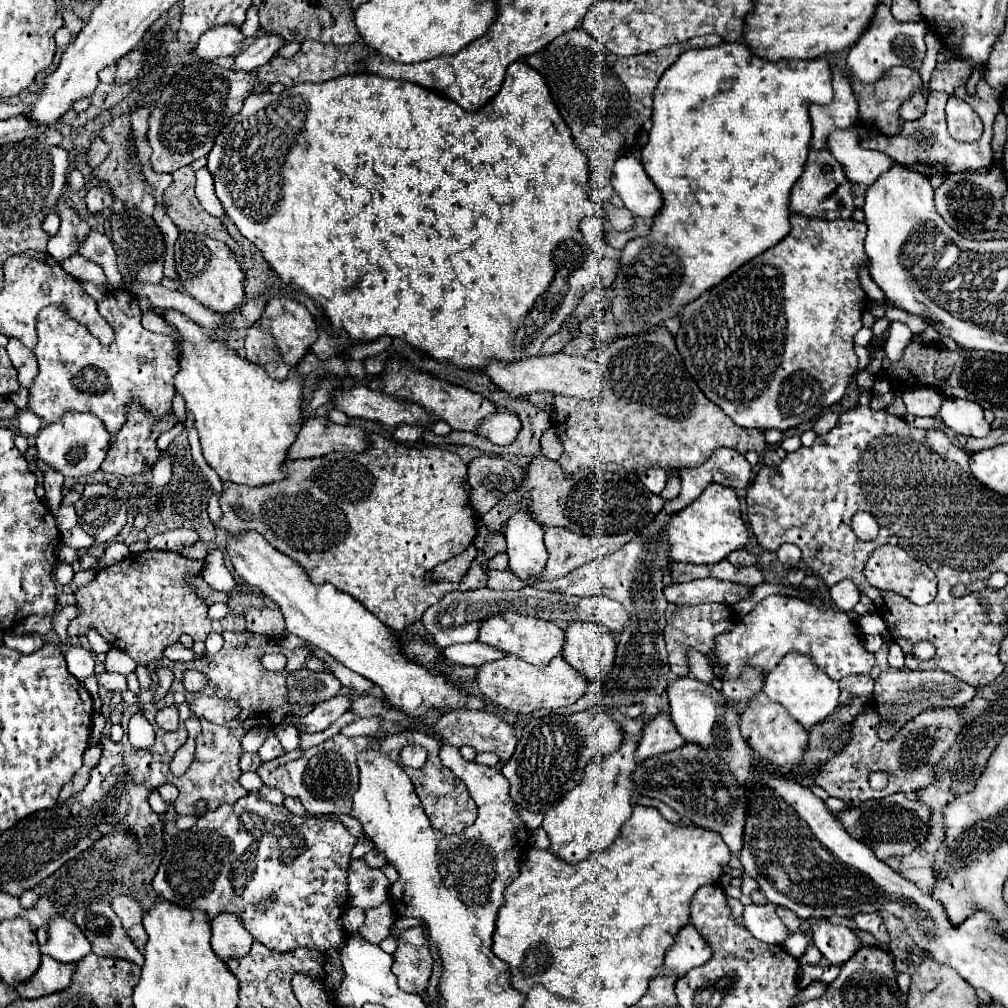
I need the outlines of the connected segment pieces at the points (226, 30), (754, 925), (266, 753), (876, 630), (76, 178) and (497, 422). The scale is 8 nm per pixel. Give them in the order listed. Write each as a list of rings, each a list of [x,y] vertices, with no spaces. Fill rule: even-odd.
[[[224,24],[222,28],[212,28],[210,32],[204,32],[192,48],[192,54],[196,54],[196,58],[200,60],[214,60],[220,56],[236,54],[242,44],[244,36],[240,28]]]
[[[773,903],[746,906],[744,920],[750,934],[766,944],[784,944],[788,938],[788,930],[780,922],[776,914],[776,905]]]
[[[270,734],[270,736],[264,740],[264,744],[262,744],[262,748],[258,750],[258,754],[260,754],[260,758],[266,760],[266,762],[282,756],[282,746],[280,746],[276,734]]]
[[[868,614],[868,616],[858,618],[858,626],[864,634],[880,634],[887,629],[886,622],[878,614]]]
[[[74,166],[74,170],[70,172],[69,182],[68,189],[71,191],[78,192],[85,188],[84,177],[76,166]]]
[[[496,412],[494,416],[486,420],[486,436],[492,444],[498,444],[498,446],[506,446],[514,442],[520,428],[522,426],[520,426],[518,416],[508,414],[508,412]]]

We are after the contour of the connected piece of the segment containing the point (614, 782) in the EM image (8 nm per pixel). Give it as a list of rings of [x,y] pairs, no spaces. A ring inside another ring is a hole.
[[[624,742],[622,748],[602,762],[588,764],[582,782],[570,790],[554,808],[544,814],[542,828],[550,838],[550,852],[568,864],[578,864],[586,860],[588,854],[608,848],[620,832],[620,826],[630,818],[632,812],[632,784],[630,772],[636,766],[634,758],[636,744]]]

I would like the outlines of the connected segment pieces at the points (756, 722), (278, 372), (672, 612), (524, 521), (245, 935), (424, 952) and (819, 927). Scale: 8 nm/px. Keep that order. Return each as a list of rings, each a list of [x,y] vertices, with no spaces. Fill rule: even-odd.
[[[762,692],[762,696],[758,696],[756,700],[748,702],[748,708],[742,710],[740,714],[740,732],[744,736],[744,740],[748,742],[748,746],[770,758],[776,764],[798,764],[802,760],[802,752],[806,748],[806,740],[808,740],[808,732],[804,730],[804,726],[800,722],[796,722],[788,710],[778,704],[768,700],[768,696]]]
[[[256,324],[248,330],[246,344],[244,344],[246,360],[258,366],[264,366],[266,374],[274,380],[286,380],[290,366],[282,364],[282,358],[278,356],[278,348],[274,348],[274,340],[270,334],[262,332]]]
[[[668,604],[664,616],[666,616],[664,640],[666,640],[666,648],[668,648],[668,665],[676,676],[686,676],[690,672],[690,664],[686,660],[688,650],[698,650],[704,656],[710,656],[716,646],[714,644],[716,636],[730,632],[736,626],[736,622],[740,620],[738,612],[726,604],[702,604],[702,606]]]
[[[514,514],[508,520],[504,538],[508,544],[508,558],[510,566],[508,570],[518,576],[524,586],[536,586],[542,582],[542,570],[546,566],[548,554],[544,546],[544,528],[540,524],[534,524],[530,516]]]
[[[230,914],[216,916],[210,922],[210,926],[212,926],[212,950],[222,962],[230,958],[242,958],[250,952],[254,938],[250,936],[250,932],[246,932],[238,916]]]
[[[422,926],[408,928],[398,938],[398,950],[393,954],[392,972],[402,992],[424,994],[434,958]]]
[[[808,918],[814,930],[814,946],[830,964],[844,964],[858,950],[858,936],[846,928],[830,924],[826,918]]]

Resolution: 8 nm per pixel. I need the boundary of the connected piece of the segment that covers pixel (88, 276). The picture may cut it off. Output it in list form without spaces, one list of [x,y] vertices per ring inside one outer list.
[[[74,256],[74,258],[66,258],[60,262],[60,266],[70,274],[76,276],[76,280],[88,280],[94,282],[96,286],[104,288],[106,284],[106,276],[102,276],[102,268],[98,268],[98,264],[82,258],[82,256]]]

